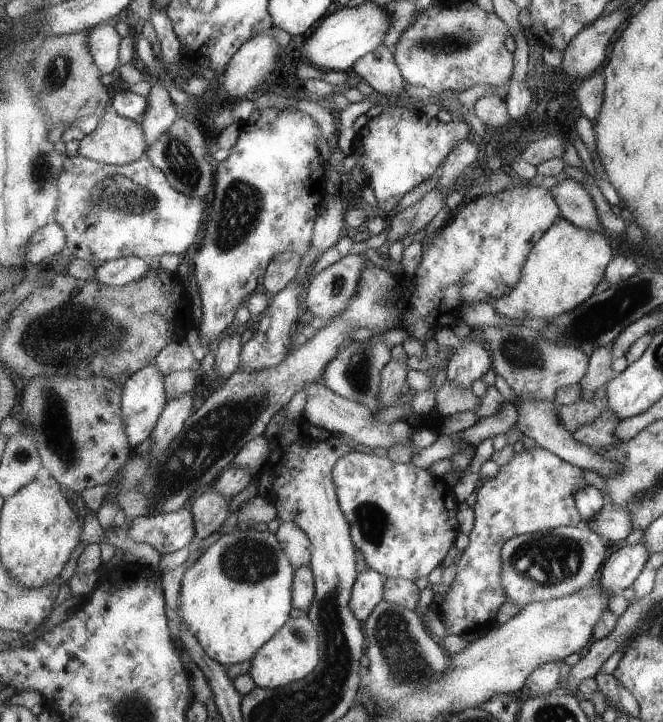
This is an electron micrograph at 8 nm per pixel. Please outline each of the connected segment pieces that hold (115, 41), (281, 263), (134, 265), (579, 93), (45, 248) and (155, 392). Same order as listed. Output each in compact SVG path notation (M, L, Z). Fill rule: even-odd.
M112 22L94 27L89 32L89 44L91 44L89 50L91 50L93 59L96 61L97 68L101 70L101 74L111 74L119 70L117 64L119 63L121 39Z
M293 251L277 254L267 266L261 289L276 295L293 279L301 258L301 254Z
M125 256L120 260L97 265L95 279L107 286L121 287L141 280L151 267L147 258L139 256Z
M597 72L577 86L571 85L571 90L575 100L580 103L583 115L594 125L604 104L606 84L603 74Z
M53 221L45 228L37 230L33 240L29 242L31 244L27 248L27 262L30 265L39 264L45 258L67 250L67 232L59 222Z
M154 363L133 374L124 385L121 406L123 406L123 416L125 416L125 426L127 426L127 434L131 440L131 448L137 448L139 444L143 444L147 438L153 436L153 430L157 428L157 422L159 422L169 398L166 382L165 374L161 370L157 370L157 364Z

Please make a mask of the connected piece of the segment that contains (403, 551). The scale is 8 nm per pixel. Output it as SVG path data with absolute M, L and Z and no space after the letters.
M347 452L333 466L333 482L337 486L341 510L352 525L352 540L363 554L367 568L383 574L387 579L419 580L427 577L445 556L451 555L459 536L459 500L443 477L433 476L429 469L423 470L408 463L394 462L385 453Z

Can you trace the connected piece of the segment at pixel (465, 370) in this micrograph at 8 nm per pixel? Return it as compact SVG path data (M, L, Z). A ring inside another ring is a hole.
M441 328L433 333L438 346L453 348L453 355L447 367L449 382L459 388L471 388L479 379L493 368L493 360L486 344L479 342L475 336L468 335L458 339L451 328Z

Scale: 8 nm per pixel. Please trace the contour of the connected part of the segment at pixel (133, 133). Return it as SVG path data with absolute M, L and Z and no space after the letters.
M114 111L100 118L96 128L80 141L79 155L109 165L127 165L147 157L147 136L140 122Z

